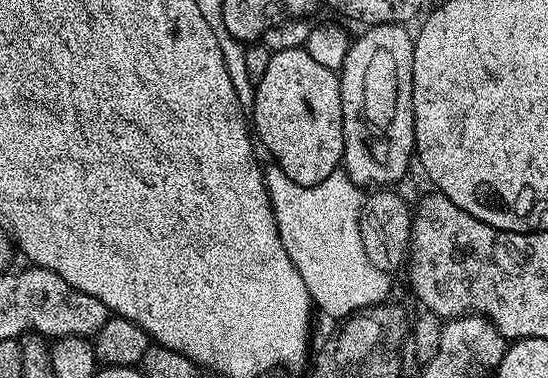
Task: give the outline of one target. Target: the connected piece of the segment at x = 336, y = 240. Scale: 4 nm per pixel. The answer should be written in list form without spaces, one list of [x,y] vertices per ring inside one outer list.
[[[275,163],[264,166],[265,186],[271,199],[273,218],[279,227],[279,239],[283,239],[283,251],[291,255],[291,263],[295,263],[295,271],[299,271],[299,279],[307,283],[307,291],[311,295],[314,306],[321,309],[329,317],[344,319],[358,309],[369,309],[372,305],[383,305],[390,300],[389,292],[393,285],[390,274],[379,271],[371,259],[367,259],[367,251],[363,251],[363,235],[359,235],[359,215],[363,193],[359,186],[344,171],[327,175],[323,183],[300,185],[291,179]]]

